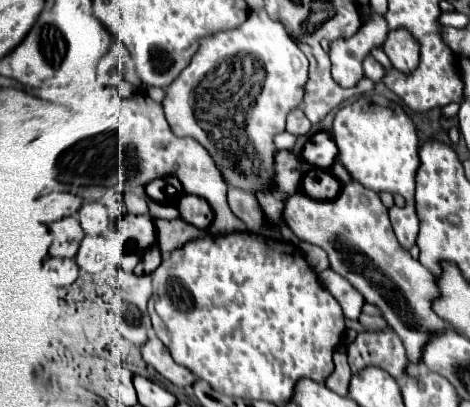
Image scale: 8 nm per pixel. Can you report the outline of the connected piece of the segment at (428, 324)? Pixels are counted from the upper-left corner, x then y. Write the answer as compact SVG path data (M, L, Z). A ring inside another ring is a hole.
M352 182L344 184L337 200L288 196L282 220L302 242L310 242L326 250L330 268L354 284L354 288L366 296L366 302L376 304L382 310L388 326L398 332L404 342L410 362L420 362L418 348L422 348L422 340L426 340L426 332L430 332L430 328L448 328L448 324L442 324L442 320L430 312L434 274L398 244L390 228L388 208L380 202L374 190Z

